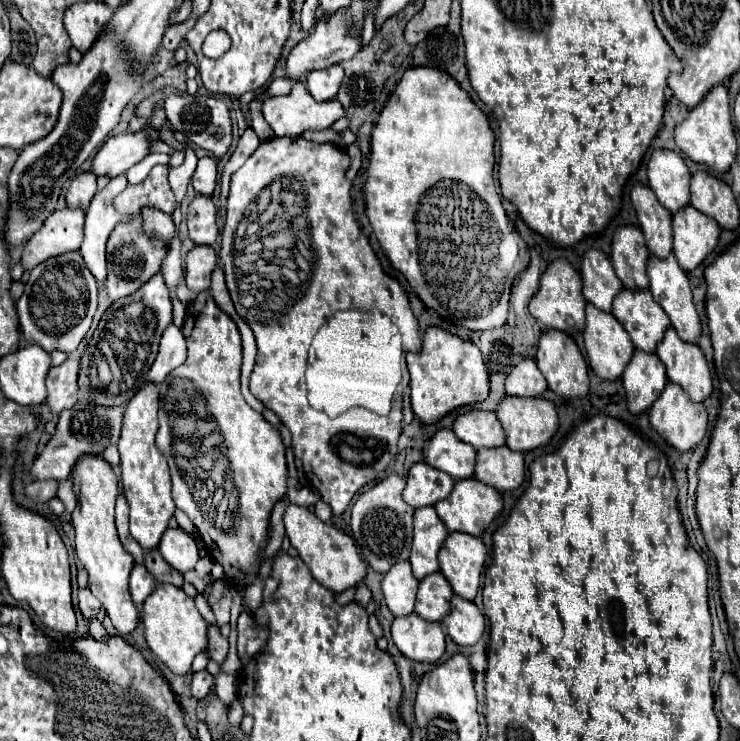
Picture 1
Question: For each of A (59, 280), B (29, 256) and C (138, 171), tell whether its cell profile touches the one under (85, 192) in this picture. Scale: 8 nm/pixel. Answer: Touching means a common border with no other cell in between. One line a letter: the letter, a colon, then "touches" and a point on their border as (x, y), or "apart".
A: apart
B: touches (76, 208)
C: apart

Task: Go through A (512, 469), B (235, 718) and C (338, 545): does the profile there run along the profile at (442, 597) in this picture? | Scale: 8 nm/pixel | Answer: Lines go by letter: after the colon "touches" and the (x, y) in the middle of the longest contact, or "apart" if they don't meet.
A: apart
B: apart
C: apart

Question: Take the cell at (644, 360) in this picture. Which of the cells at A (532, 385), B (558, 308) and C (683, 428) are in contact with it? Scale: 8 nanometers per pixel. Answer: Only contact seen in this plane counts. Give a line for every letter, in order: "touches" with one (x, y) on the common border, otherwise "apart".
A: apart
B: apart
C: touches (657, 397)

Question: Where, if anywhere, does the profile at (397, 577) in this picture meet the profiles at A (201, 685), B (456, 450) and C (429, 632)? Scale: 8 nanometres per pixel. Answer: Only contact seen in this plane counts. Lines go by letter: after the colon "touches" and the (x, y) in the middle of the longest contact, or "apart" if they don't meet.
A: apart
B: apart
C: touches (402, 616)

